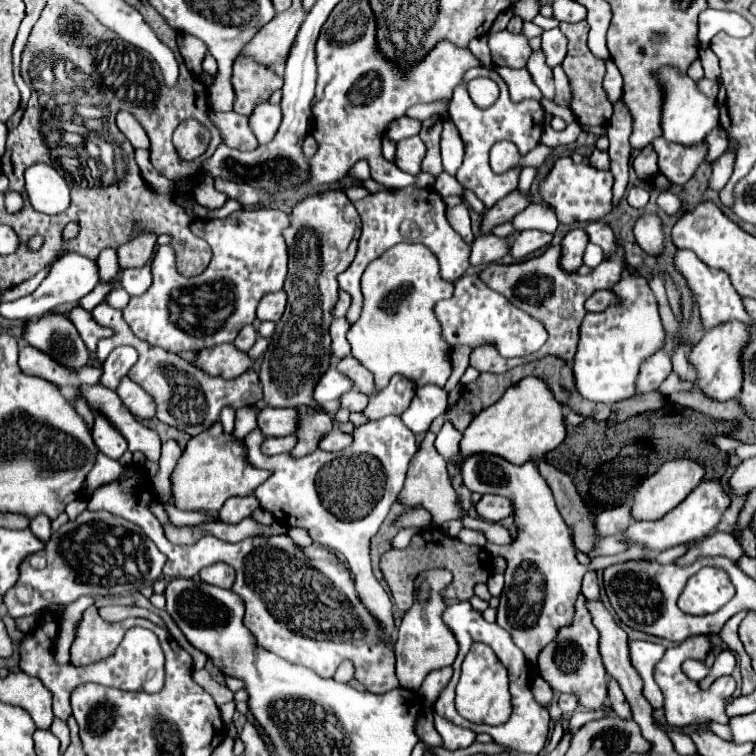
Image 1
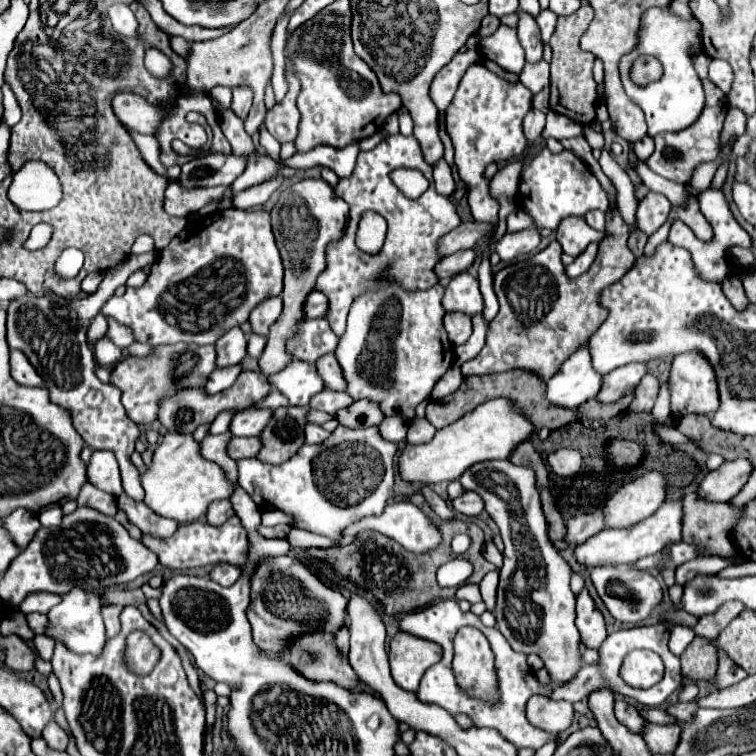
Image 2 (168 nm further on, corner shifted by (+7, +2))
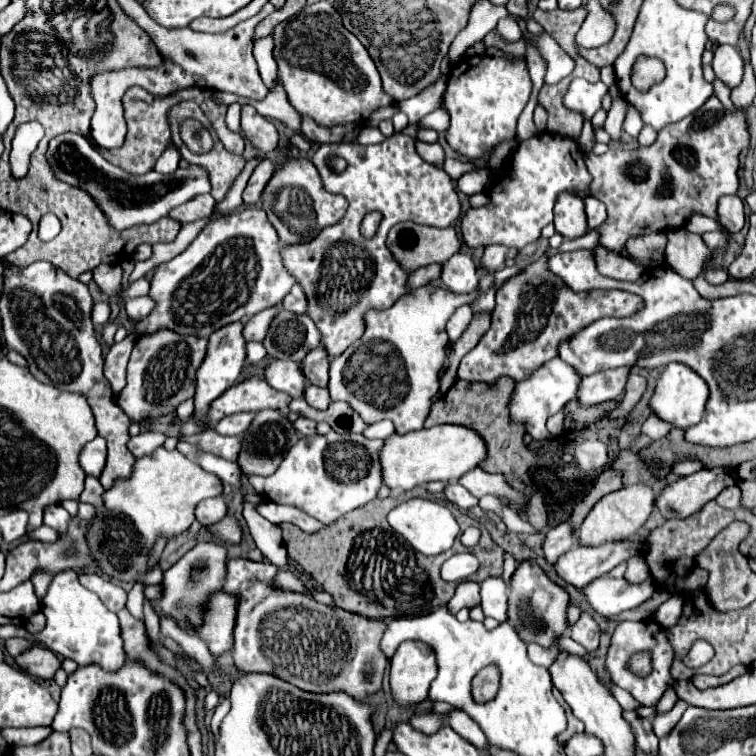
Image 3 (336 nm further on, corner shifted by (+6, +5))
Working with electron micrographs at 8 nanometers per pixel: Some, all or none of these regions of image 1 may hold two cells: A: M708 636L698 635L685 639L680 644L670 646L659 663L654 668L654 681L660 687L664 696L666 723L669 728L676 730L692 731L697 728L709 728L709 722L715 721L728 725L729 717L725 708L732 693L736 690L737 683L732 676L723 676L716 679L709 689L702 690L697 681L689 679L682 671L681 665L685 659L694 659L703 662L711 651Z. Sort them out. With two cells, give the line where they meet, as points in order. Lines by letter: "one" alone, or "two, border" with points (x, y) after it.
A: one

